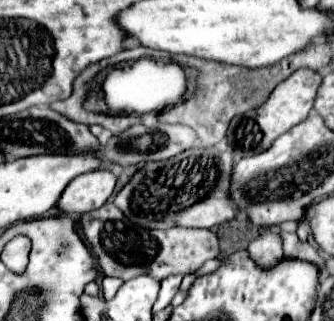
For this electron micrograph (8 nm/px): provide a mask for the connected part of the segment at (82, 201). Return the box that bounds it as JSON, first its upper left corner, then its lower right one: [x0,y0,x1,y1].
[58,169,116,219]

